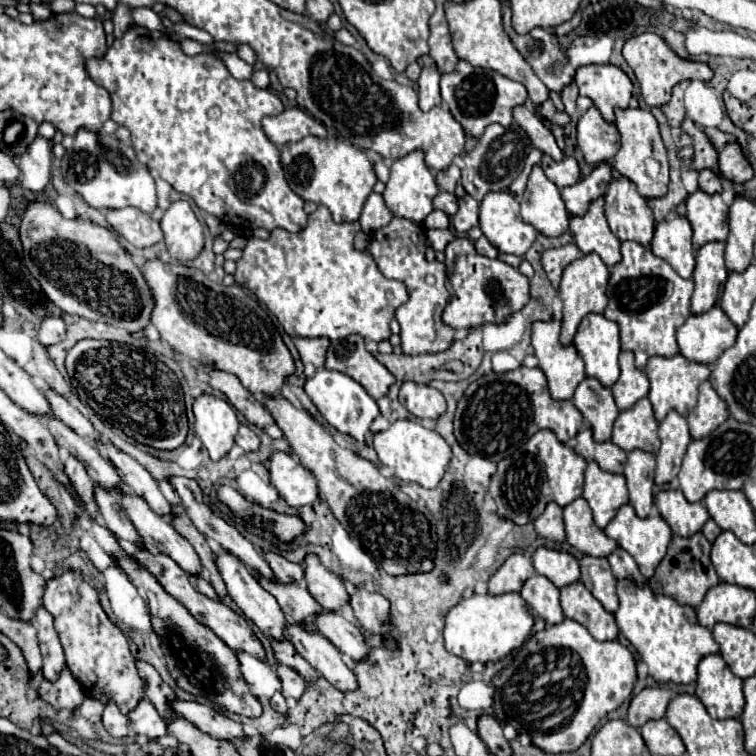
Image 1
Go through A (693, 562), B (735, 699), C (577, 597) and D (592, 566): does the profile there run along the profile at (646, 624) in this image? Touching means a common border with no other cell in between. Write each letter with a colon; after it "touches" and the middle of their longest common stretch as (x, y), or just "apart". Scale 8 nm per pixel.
A: touches (668, 597)
B: touches (700, 660)
C: touches (616, 623)
D: touches (617, 596)

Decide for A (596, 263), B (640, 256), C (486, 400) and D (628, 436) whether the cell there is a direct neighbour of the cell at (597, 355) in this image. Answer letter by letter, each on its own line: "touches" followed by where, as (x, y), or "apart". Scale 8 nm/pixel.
A: touches (581, 321)
B: touches (618, 329)
C: apart
D: apart

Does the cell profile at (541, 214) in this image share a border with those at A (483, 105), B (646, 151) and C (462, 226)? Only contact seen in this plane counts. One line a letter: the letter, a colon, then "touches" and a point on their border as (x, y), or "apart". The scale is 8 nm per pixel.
A: apart
B: apart
C: apart

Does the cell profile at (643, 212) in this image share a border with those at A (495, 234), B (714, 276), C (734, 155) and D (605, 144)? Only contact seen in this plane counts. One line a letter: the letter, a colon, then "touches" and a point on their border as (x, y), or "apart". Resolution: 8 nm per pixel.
A: apart
B: apart
C: apart
D: apart

